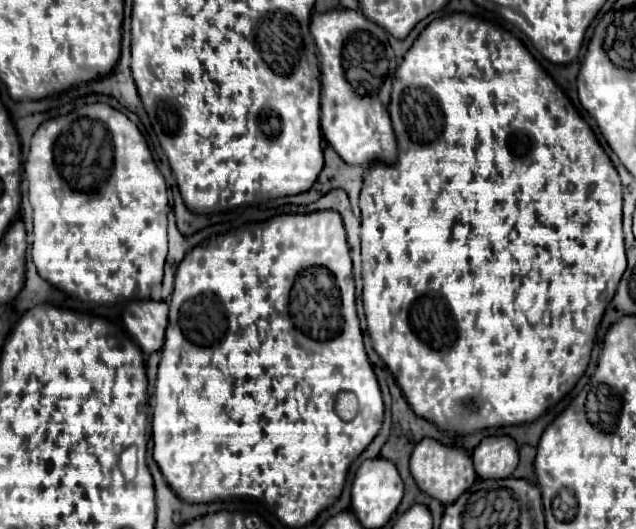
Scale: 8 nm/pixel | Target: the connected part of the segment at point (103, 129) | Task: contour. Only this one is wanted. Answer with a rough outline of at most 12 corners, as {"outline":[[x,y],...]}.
{"outline":[[109,104],[43,122],[23,164],[41,278],[149,298],[169,198]]}

